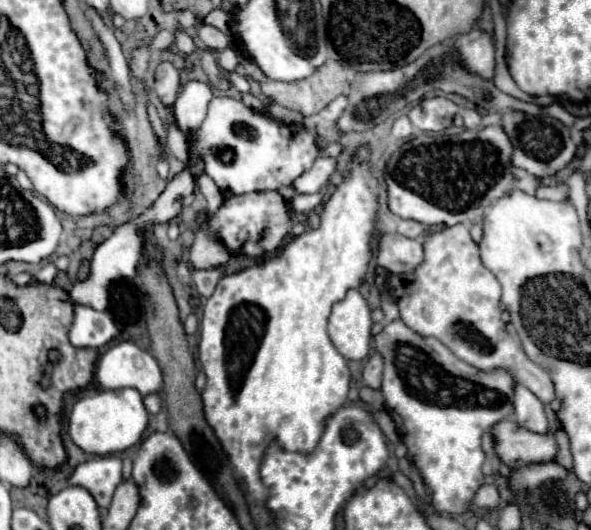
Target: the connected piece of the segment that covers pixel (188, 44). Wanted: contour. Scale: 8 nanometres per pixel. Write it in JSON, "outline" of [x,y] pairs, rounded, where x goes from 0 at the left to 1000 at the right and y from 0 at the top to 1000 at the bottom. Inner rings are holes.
{"outline":[[[296,57],[296,87],[306,102],[320,102],[330,94],[330,79],[320,64],[313,64],[310,57]]]}

